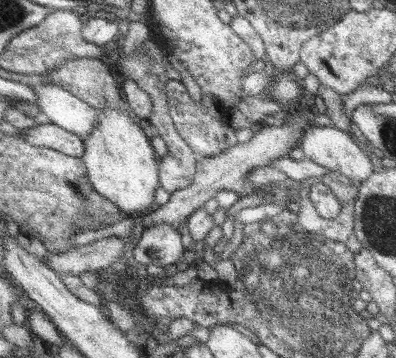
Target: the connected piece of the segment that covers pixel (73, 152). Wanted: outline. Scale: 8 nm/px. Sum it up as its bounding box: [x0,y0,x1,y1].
[20,123,87,157]

